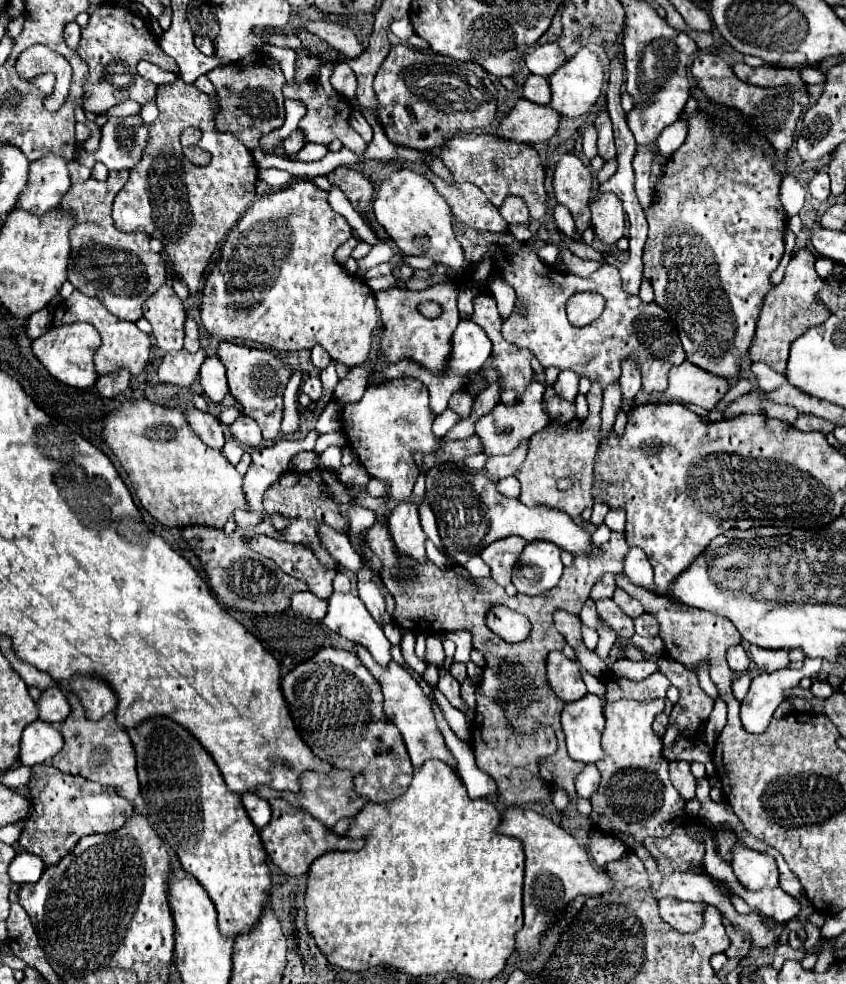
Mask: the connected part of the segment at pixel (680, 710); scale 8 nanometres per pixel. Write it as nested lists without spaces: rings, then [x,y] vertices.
[[[662,655],[656,659],[658,671],[664,673],[674,687],[680,691],[680,699],[670,713],[670,727],[678,731],[680,739],[698,739],[708,715],[714,707],[714,699],[710,699],[698,685],[698,677],[690,673],[684,665],[672,661],[670,657]]]

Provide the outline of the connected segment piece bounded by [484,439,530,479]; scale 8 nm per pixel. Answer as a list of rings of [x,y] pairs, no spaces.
[[[524,439],[524,441],[518,443],[518,447],[512,453],[500,455],[500,457],[490,457],[488,463],[486,463],[486,467],[484,467],[488,471],[488,475],[494,477],[494,479],[502,479],[502,477],[514,475],[520,469],[520,465],[524,463],[524,459],[526,459],[528,443],[530,441]]]

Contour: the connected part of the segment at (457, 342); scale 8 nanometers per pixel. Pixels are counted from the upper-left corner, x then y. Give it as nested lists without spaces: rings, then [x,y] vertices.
[[[460,319],[458,327],[454,329],[454,335],[452,335],[452,351],[450,351],[450,357],[448,357],[448,363],[446,363],[446,371],[444,373],[432,373],[432,371],[428,371],[426,367],[418,365],[412,359],[410,361],[402,359],[402,361],[396,361],[396,363],[392,363],[392,365],[383,369],[376,377],[376,381],[377,383],[382,383],[391,379],[400,379],[400,377],[420,379],[428,387],[428,391],[430,391],[430,407],[432,407],[432,411],[436,415],[440,415],[448,407],[450,395],[454,391],[466,389],[470,385],[470,377],[480,371],[480,367],[490,357],[490,353],[492,353],[492,341],[488,339],[488,335],[476,323],[472,323],[470,319]]]

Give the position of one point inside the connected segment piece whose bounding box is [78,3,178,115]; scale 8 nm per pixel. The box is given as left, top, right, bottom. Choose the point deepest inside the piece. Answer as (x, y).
(115, 39)

